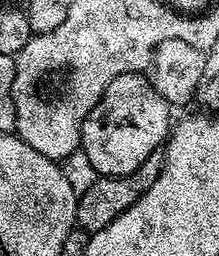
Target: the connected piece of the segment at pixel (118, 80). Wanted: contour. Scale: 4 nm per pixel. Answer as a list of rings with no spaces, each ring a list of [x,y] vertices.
[[[127,73],[126,75],[118,75],[106,87],[106,91],[102,95],[100,102],[92,108],[90,115],[82,123],[82,139],[80,140],[80,149],[86,153],[90,164],[94,167],[94,171],[101,177],[117,177],[118,175],[130,175],[130,171],[138,171],[138,167],[142,167],[142,163],[146,163],[146,159],[151,153],[157,152],[167,142],[168,134],[174,124],[173,106],[162,95],[158,95],[158,91],[152,86],[151,80],[144,73]]]

